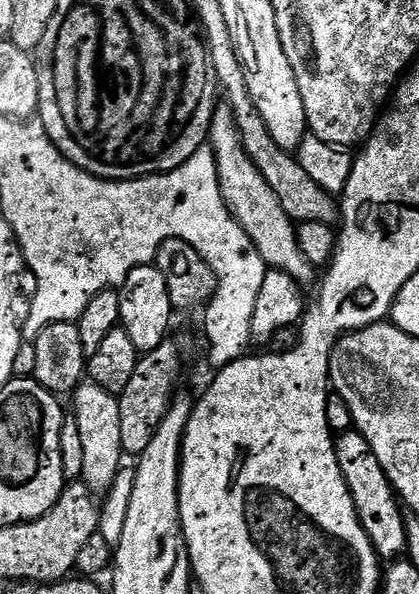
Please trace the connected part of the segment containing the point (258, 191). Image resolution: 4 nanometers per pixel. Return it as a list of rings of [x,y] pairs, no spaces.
[[[224,103],[218,104],[213,110],[213,122],[209,124],[207,145],[215,155],[219,187],[229,214],[235,218],[239,227],[243,227],[243,231],[247,231],[251,243],[255,245],[255,251],[263,255],[266,266],[291,275],[291,279],[299,283],[311,280],[315,276],[315,270],[311,263],[307,263],[303,251],[299,251],[297,225],[287,215],[287,211],[283,211],[275,191],[271,191],[259,167],[251,163],[233,122],[233,111]]]

